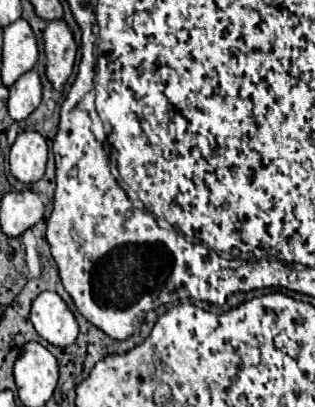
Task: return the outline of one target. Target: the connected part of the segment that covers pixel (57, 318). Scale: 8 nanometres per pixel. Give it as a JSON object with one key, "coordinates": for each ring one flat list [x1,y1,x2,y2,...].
{"coordinates":[[42,292,38,298,34,298,30,320,34,330,54,346,70,346,78,336,74,314,56,292]]}

